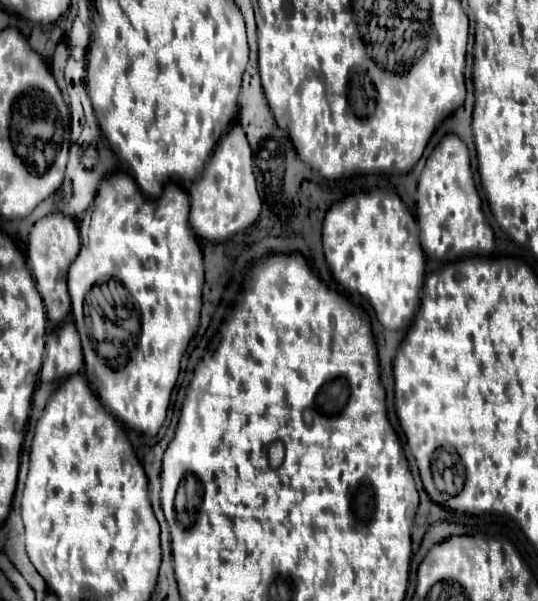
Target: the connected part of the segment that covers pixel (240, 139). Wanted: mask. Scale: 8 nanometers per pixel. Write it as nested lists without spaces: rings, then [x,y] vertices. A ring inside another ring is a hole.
[[[233,124],[223,134],[203,176],[195,180],[193,186],[189,188],[189,198],[191,198],[191,214],[189,214],[191,228],[195,230],[197,236],[213,242],[231,238],[235,232],[245,230],[259,218],[261,196],[257,192],[257,182],[253,174],[253,154],[243,134],[243,126]]]

